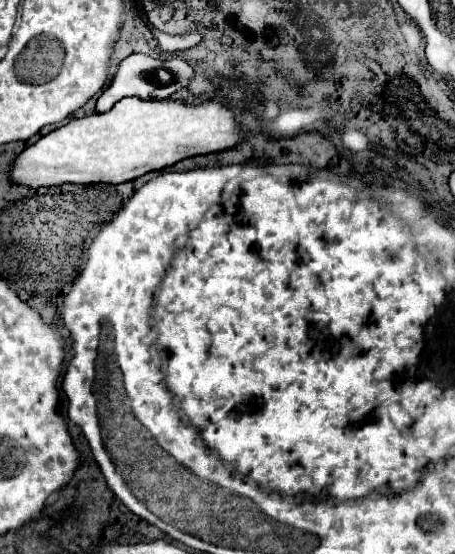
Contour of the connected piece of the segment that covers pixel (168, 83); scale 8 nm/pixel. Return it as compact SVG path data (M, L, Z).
M129 55L127 59L121 61L113 81L109 83L109 87L103 91L103 95L97 101L97 113L105 113L109 111L117 101L121 101L123 97L131 97L131 95L139 95L141 99L167 99L171 97L175 91L185 89L189 85L189 81L193 79L195 71L193 67L183 59L183 57L171 57L171 59L155 59L149 55Z

